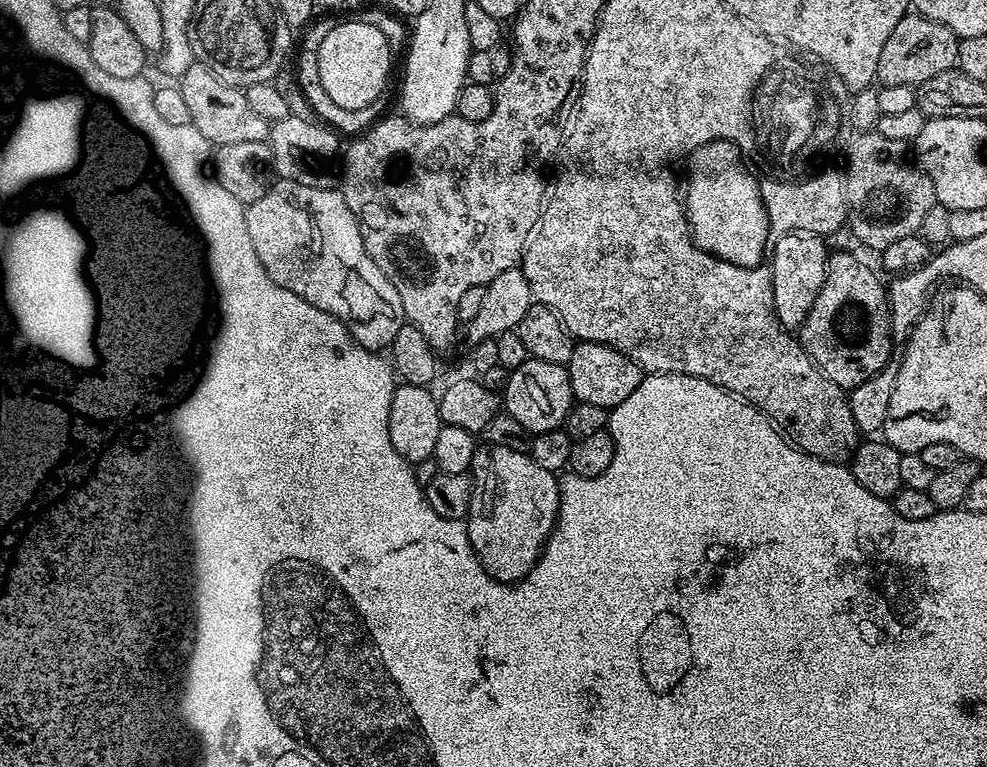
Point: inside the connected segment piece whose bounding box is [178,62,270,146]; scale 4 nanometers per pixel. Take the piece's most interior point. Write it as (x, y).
(219, 111)

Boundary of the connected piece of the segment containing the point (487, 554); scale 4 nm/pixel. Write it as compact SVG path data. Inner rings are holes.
M481 443L472 466L472 501L466 517L468 537L480 565L496 580L515 582L536 564L560 509L557 473L538 466L527 451Z

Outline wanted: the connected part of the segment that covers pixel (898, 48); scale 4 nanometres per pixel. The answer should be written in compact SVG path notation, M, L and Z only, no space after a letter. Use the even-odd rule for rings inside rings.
M905 14L894 26L882 54L878 58L876 80L883 86L919 86L926 78L956 67L959 39L942 22L934 22L919 14Z

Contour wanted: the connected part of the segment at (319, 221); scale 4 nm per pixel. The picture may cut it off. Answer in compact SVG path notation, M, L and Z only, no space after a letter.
M277 179L258 202L247 205L244 217L250 242L254 242L254 250L272 281L298 294L298 298L310 302L310 306L318 306L318 310L326 310L326 314L338 318L363 348L379 353L391 345L394 334L398 334L406 322L402 298L398 298L394 282L390 282L390 278L374 266L374 258L366 254L358 222L340 191L335 187L315 188Z

